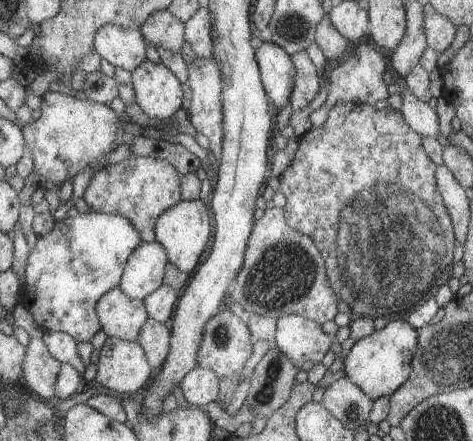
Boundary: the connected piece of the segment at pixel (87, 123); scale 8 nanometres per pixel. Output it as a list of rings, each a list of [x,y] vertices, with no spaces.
[[[47,91],[43,95],[40,117],[21,128],[25,144],[32,151],[33,171],[41,180],[50,180],[61,187],[78,172],[86,170],[90,162],[102,159],[116,150],[118,116],[104,103],[90,99],[72,98],[64,93]]]

